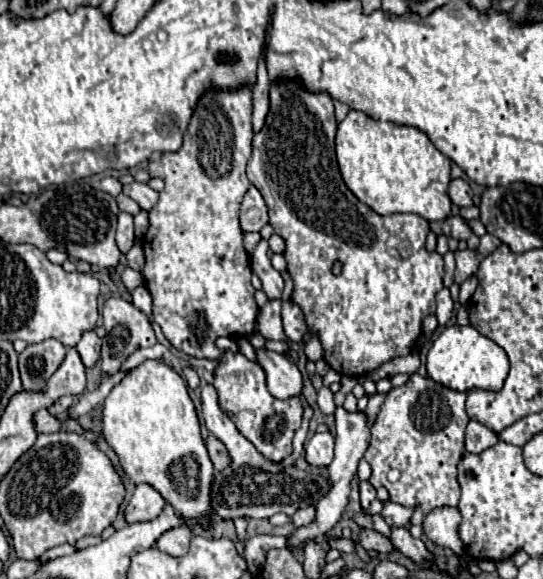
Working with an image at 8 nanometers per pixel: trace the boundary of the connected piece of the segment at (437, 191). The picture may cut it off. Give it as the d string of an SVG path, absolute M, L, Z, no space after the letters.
M350 111L338 125L336 159L346 187L378 215L414 213L426 221L444 221L450 215L450 159L416 127L398 127Z

